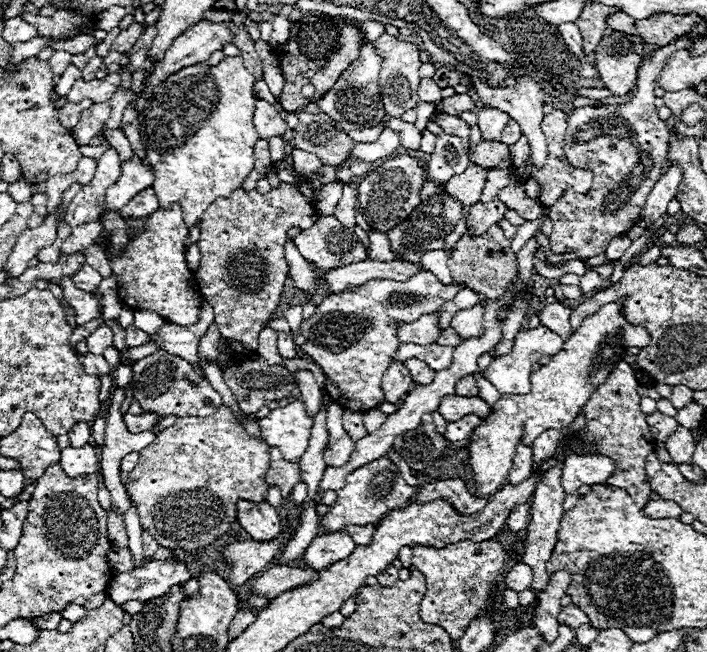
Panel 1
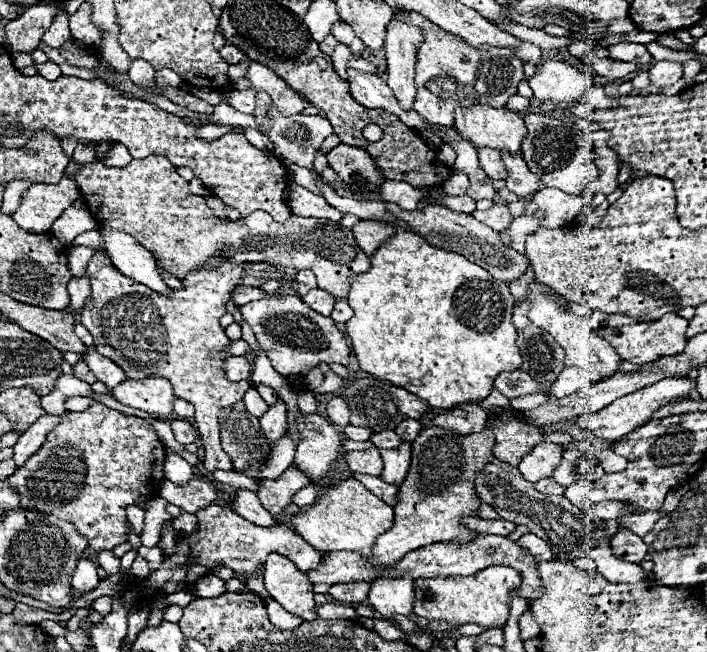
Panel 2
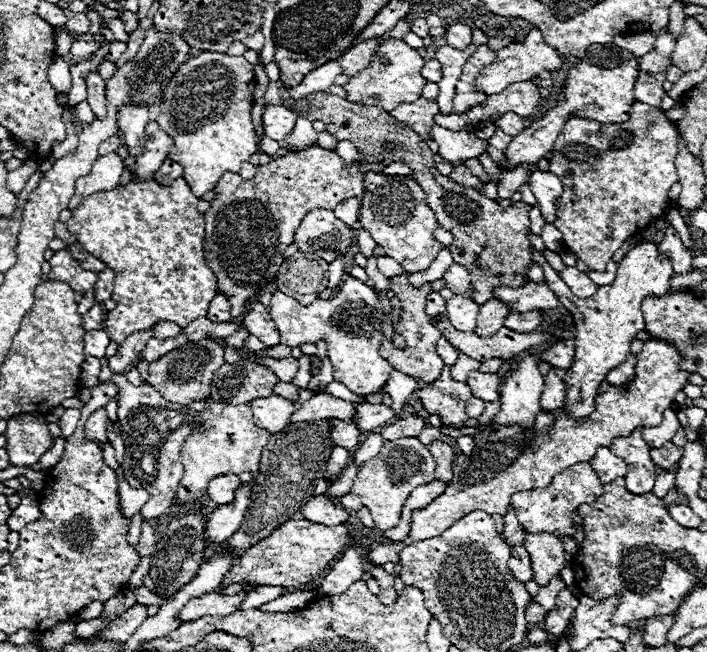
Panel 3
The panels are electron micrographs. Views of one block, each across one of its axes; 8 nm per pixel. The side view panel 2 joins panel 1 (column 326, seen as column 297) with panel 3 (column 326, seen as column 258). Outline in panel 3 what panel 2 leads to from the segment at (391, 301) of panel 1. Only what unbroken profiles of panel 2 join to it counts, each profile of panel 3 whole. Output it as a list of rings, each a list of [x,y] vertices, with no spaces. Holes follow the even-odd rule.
[[[348,276],[334,298],[316,298],[316,302],[310,306],[302,306],[296,298],[276,290],[272,296],[270,314],[276,322],[276,330],[280,330],[284,346],[296,348],[302,344],[318,344],[320,340],[324,340],[330,352],[330,362],[334,366],[334,380],[344,384],[350,392],[368,396],[380,392],[388,382],[394,368],[380,356],[384,338],[384,306],[378,298],[378,292],[366,282]]]

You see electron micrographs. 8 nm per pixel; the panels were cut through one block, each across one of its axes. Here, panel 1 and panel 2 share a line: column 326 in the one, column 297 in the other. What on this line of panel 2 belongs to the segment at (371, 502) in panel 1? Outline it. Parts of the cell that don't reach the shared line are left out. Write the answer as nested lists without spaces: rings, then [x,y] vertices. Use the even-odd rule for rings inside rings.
[[[348,478],[330,486],[314,504],[302,506],[302,512],[290,518],[294,530],[310,542],[314,548],[324,552],[338,550],[360,550],[364,556],[372,552],[372,544],[376,538],[390,530],[394,524],[394,510],[378,496],[374,496],[368,488],[364,488],[358,480]]]

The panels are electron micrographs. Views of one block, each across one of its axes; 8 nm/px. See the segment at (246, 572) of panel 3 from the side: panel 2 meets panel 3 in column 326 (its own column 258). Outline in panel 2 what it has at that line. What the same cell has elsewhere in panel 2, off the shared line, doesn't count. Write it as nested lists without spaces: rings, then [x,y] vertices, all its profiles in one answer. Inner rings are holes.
[[[216,504],[200,510],[196,516],[198,516],[198,528],[192,534],[178,536],[178,552],[166,556],[164,566],[154,570],[150,574],[150,578],[134,580],[136,582],[134,590],[138,592],[140,598],[154,598],[154,596],[162,594],[162,586],[166,582],[178,582],[180,588],[190,588],[192,584],[196,584],[196,580],[204,578],[218,564],[226,564],[238,574],[254,574],[258,568],[262,568],[262,564],[270,552],[278,552],[278,554],[286,556],[302,572],[320,568],[320,562],[324,560],[322,550],[308,546],[308,542],[304,542],[304,538],[300,538],[294,530],[290,530],[284,524],[254,526],[252,522],[240,518],[230,508],[222,508]]]

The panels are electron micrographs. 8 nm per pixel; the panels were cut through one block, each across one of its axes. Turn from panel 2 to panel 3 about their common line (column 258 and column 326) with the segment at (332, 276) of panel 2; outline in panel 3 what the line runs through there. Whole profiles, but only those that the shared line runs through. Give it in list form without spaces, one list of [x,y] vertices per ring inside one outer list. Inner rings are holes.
[[[312,210],[308,212],[294,236],[294,242],[298,244],[298,248],[302,252],[314,252],[316,256],[324,258],[326,262],[334,262],[340,254],[346,254],[348,248],[352,246],[352,238],[354,238],[354,230],[350,226],[346,226],[344,222],[340,222],[332,210]]]

